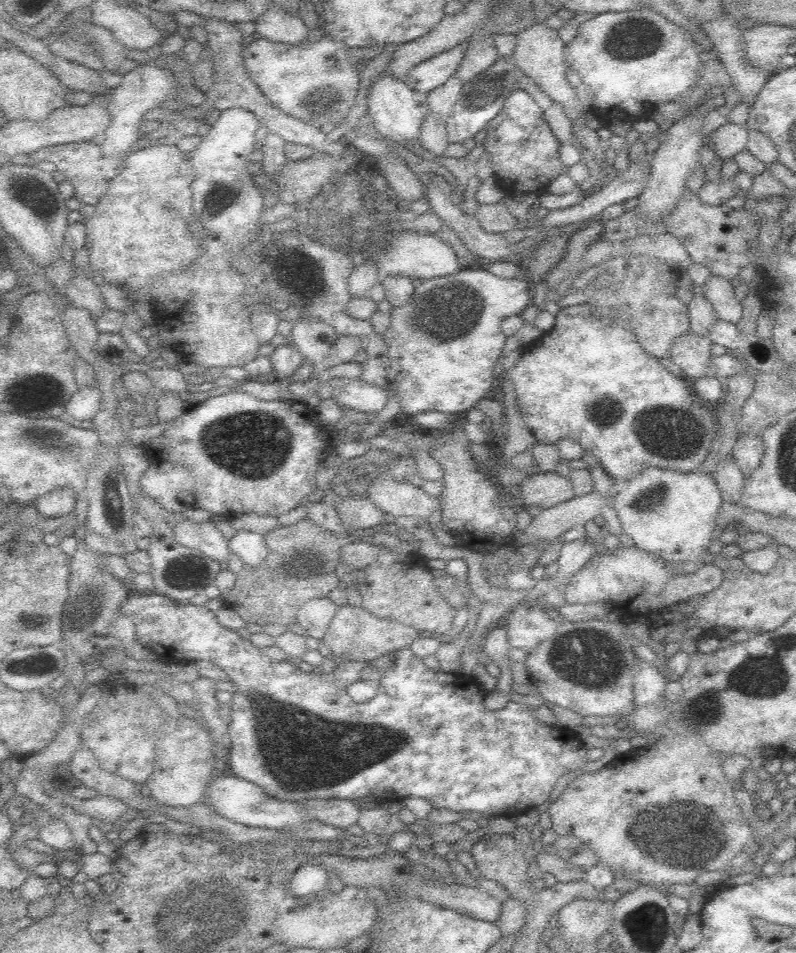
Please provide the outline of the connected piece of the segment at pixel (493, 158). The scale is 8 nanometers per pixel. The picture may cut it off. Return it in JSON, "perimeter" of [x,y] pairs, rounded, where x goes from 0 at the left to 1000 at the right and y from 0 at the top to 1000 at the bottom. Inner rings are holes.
{"perimeter":[[[648,93],[638,100],[628,118],[612,130],[611,139],[612,143],[607,148],[609,161],[616,165],[616,174],[636,200],[634,205],[666,204],[672,198],[672,204],[677,206],[680,203],[687,201],[690,192],[706,183],[707,171],[704,169],[702,161],[707,151],[702,149],[688,132],[681,113],[673,109],[671,102],[666,101],[661,94]],[[653,136],[661,136],[661,139],[666,136],[661,147],[653,147],[653,141],[656,141]]]}

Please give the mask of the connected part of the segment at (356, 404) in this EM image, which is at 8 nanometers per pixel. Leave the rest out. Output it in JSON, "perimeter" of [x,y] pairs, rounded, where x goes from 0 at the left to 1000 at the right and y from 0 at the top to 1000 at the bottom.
{"perimeter":[[[422,396],[413,404],[416,416],[426,425],[446,431],[475,433],[487,420],[487,411],[479,405],[460,403],[452,397],[435,398]]]}

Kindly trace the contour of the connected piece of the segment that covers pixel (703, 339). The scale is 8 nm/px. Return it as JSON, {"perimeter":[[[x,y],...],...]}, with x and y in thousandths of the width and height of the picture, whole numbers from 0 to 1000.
{"perimeter":[[[864,347],[844,358],[839,374],[864,397],[894,393],[889,388],[893,361],[891,352],[879,353]]]}

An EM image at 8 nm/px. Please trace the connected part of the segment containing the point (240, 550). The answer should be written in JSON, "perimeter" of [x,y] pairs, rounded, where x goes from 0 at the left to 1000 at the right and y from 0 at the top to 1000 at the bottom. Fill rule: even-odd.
{"perimeter":[[[302,556],[288,567],[289,582],[296,582],[317,594],[327,592],[335,583],[334,566],[324,558]]]}

